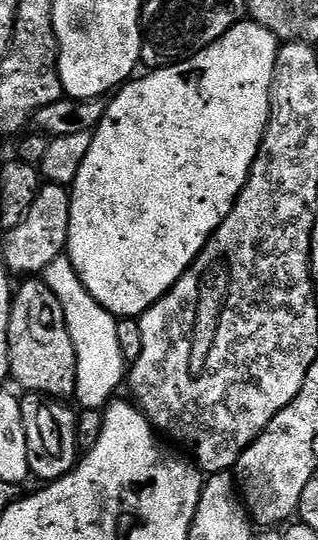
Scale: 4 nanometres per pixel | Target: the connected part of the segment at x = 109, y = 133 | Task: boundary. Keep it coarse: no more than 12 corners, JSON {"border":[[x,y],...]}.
{"border":[[240,22],[110,97],[65,256],[138,318],[225,222],[280,47]]}

